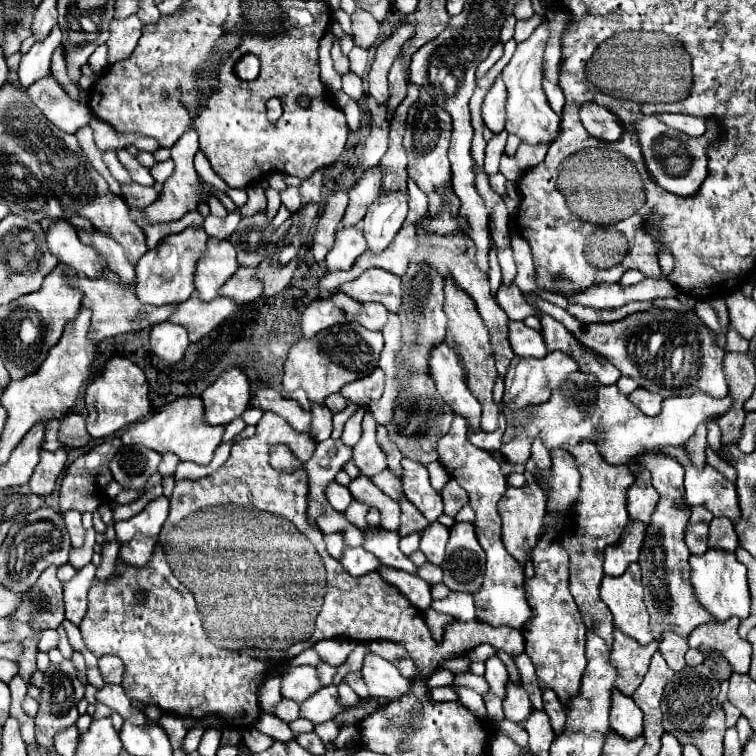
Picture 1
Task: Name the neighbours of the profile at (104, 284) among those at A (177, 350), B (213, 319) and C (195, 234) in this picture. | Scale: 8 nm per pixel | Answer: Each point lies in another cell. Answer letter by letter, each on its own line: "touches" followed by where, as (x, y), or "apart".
A: touches (157, 323)
B: touches (172, 313)
C: touches (149, 304)

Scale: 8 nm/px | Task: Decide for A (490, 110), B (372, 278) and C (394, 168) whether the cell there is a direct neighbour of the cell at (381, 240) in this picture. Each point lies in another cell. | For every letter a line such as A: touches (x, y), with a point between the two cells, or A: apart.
A: apart
B: apart
C: touches (395, 190)

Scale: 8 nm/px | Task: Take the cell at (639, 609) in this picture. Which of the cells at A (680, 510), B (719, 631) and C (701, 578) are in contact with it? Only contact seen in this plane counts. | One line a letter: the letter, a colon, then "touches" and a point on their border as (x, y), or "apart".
A: touches (644, 601)
B: apart
C: apart

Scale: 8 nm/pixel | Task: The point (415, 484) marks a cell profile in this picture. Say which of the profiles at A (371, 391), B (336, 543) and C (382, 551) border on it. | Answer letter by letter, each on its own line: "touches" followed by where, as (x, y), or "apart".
A: apart
B: apart
C: apart

